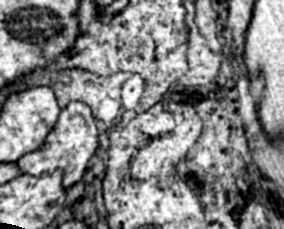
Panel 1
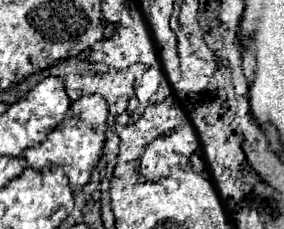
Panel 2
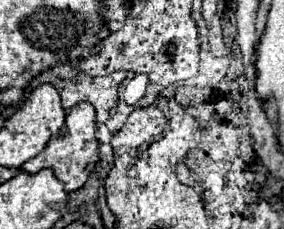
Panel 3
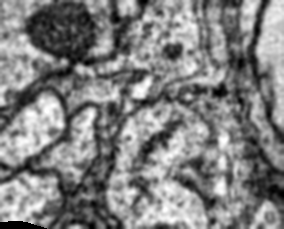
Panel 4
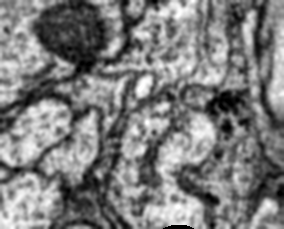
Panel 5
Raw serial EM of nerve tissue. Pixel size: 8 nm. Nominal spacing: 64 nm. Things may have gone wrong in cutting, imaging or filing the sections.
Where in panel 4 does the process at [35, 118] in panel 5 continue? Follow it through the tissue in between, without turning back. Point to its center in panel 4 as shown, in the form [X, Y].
[40, 124]

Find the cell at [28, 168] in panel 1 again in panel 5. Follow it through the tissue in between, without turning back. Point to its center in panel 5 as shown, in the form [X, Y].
[73, 158]

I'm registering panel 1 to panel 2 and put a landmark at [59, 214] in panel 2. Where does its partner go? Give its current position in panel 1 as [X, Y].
[50, 211]

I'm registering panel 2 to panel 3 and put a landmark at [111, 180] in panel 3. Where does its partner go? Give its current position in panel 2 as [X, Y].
[116, 177]

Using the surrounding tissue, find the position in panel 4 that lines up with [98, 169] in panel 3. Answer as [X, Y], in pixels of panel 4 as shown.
[95, 170]

